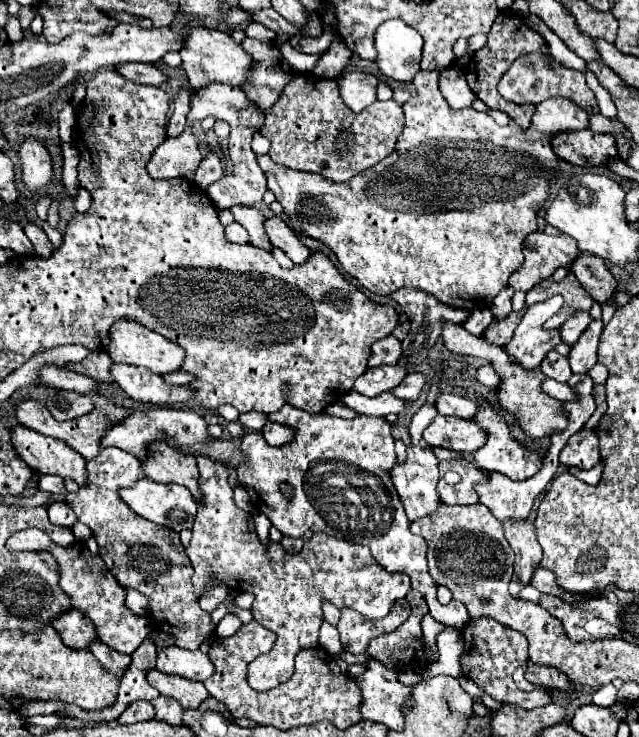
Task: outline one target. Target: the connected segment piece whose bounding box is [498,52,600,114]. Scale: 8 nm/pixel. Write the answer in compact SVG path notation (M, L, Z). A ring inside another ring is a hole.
M530 52L516 58L516 62L502 76L498 84L498 92L500 96L504 96L514 104L540 104L552 96L566 96L572 102L576 102L580 108L584 108L588 114L600 112L594 93L584 84L584 74L558 64L550 54L544 54L544 52Z

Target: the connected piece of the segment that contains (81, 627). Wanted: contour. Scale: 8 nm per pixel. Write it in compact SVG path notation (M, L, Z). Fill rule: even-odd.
M68 610L66 614L58 616L52 622L52 626L56 628L56 632L60 632L64 644L68 644L74 650L84 650L94 640L98 640L94 624L78 610Z

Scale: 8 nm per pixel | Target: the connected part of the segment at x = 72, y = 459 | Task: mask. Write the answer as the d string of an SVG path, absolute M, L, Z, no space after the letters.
M20 424L12 428L12 438L16 450L24 456L30 468L36 468L40 474L56 474L64 480L72 478L78 486L86 484L84 458L78 452L72 452L72 448L68 448L62 440L40 436Z

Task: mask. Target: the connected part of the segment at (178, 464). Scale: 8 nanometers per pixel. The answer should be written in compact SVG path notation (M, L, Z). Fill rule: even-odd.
M160 444L160 448L156 448L156 452L152 452L146 462L142 462L142 470L154 482L186 486L196 504L202 504L198 468L192 456L180 456L180 452L176 452L174 448L164 448L164 444Z

